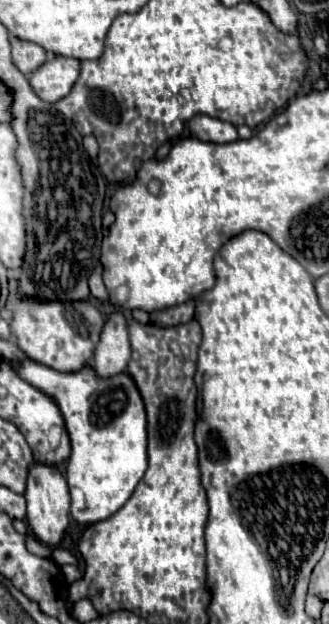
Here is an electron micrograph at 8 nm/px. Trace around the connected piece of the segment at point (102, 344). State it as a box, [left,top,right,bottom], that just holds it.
[93,313,131,377]

